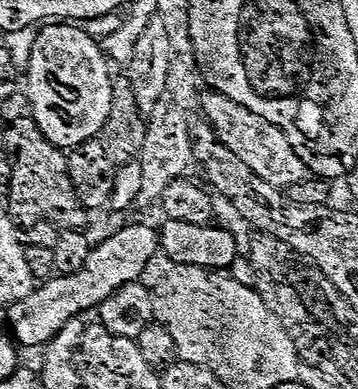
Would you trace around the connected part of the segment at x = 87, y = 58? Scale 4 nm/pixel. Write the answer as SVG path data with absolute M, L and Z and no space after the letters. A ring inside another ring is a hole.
M56 21L39 28L30 53L26 94L38 129L54 146L71 149L97 138L110 117L113 76L108 75L109 60L101 44L83 31L83 26Z

